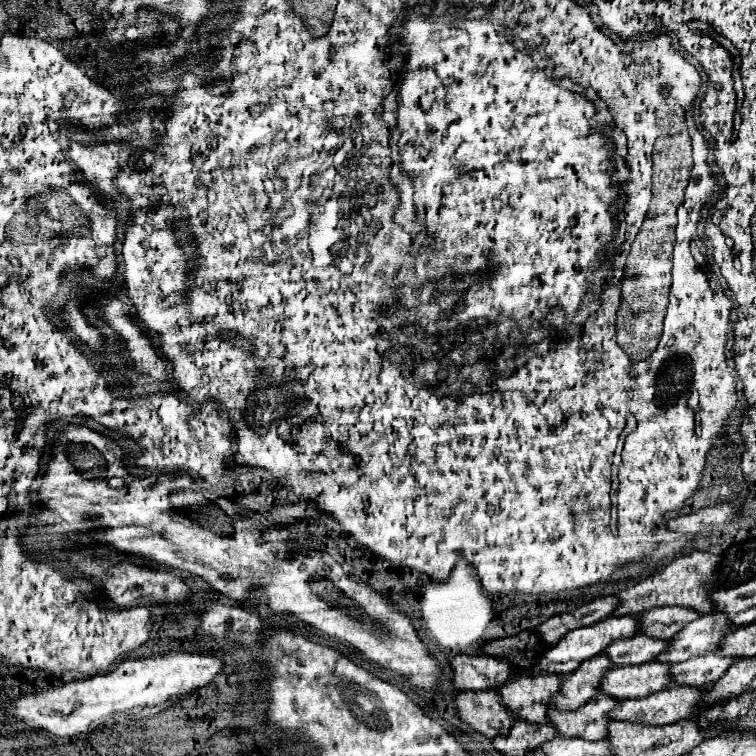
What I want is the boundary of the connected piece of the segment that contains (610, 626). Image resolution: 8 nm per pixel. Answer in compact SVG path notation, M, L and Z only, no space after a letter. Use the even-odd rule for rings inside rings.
M622 615L622 617L606 617L590 627L584 629L574 629L568 635L564 635L560 639L558 645L552 645L544 657L536 663L536 667L532 669L532 673L568 673L574 671L584 659L592 659L592 655L600 655L600 651L604 651L604 647L608 647L608 643L616 641L616 639L630 639L632 635L636 635L636 623L632 623L630 615Z

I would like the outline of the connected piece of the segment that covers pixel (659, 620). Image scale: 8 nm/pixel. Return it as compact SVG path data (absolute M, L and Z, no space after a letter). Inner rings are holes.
M658 607L640 615L640 633L658 639L672 639L680 627L686 627L698 617L700 613L688 607Z

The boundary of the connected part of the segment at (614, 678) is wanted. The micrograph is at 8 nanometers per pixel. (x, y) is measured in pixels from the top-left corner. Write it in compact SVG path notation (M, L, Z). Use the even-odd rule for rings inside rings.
M656 661L640 663L636 667L614 667L602 679L602 691L616 697L616 699L626 699L626 697L628 699L638 699L638 697L652 695L652 693L662 691L664 687L668 687L672 683L672 675L668 675L670 667L672 667L670 663L656 663Z

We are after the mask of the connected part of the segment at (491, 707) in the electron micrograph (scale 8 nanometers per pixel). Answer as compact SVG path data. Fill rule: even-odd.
M496 689L488 691L462 691L458 695L460 717L478 733L494 739L496 735L508 735L512 723L518 719L500 703Z

